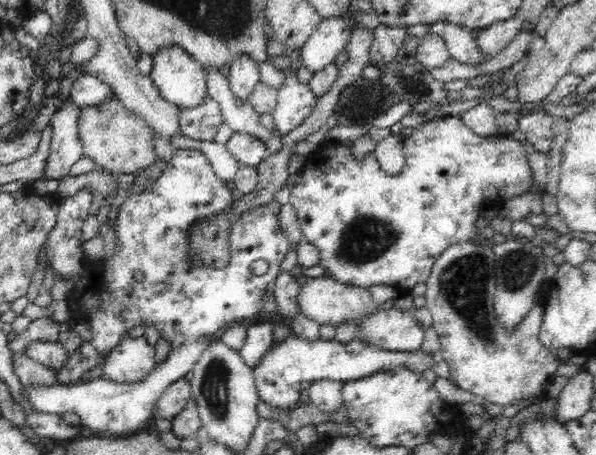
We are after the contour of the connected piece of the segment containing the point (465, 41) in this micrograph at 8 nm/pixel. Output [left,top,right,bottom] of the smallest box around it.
[429,21,487,66]

